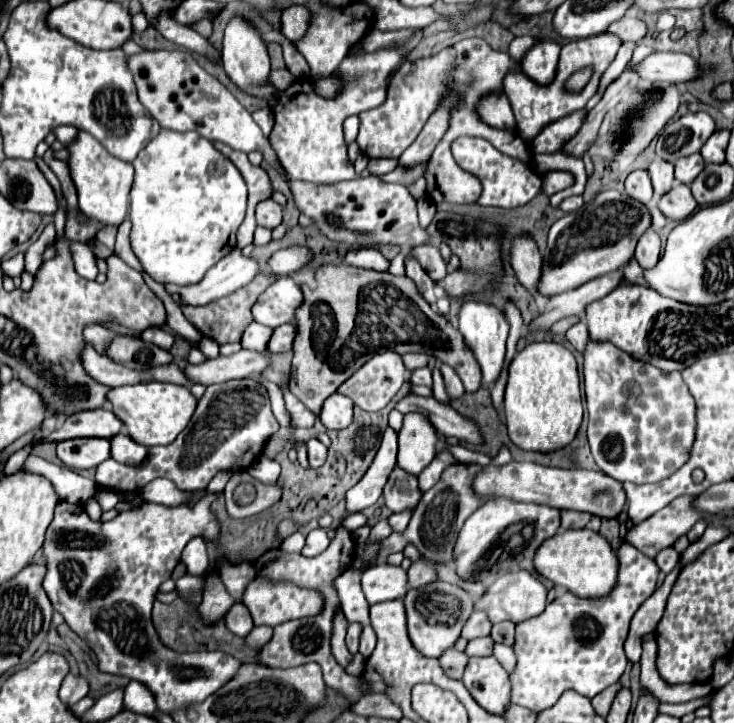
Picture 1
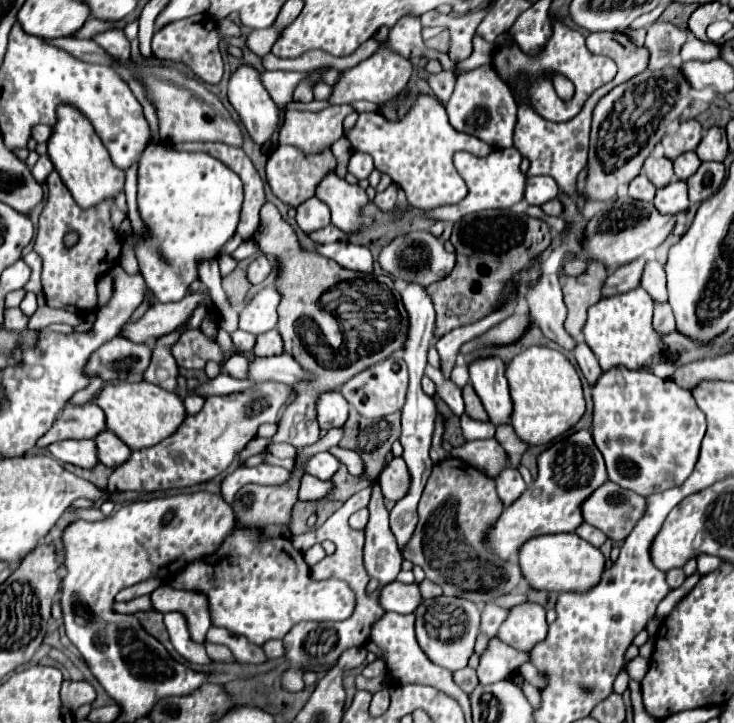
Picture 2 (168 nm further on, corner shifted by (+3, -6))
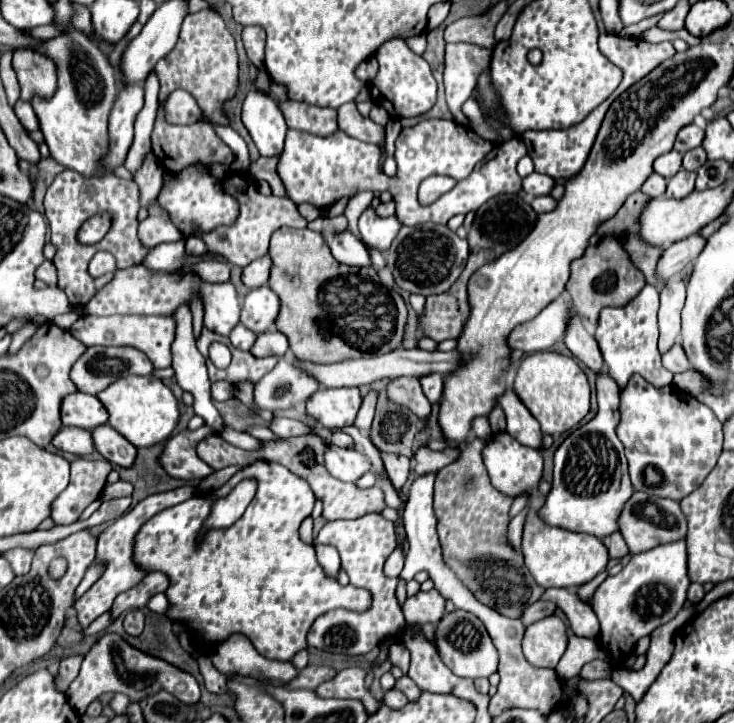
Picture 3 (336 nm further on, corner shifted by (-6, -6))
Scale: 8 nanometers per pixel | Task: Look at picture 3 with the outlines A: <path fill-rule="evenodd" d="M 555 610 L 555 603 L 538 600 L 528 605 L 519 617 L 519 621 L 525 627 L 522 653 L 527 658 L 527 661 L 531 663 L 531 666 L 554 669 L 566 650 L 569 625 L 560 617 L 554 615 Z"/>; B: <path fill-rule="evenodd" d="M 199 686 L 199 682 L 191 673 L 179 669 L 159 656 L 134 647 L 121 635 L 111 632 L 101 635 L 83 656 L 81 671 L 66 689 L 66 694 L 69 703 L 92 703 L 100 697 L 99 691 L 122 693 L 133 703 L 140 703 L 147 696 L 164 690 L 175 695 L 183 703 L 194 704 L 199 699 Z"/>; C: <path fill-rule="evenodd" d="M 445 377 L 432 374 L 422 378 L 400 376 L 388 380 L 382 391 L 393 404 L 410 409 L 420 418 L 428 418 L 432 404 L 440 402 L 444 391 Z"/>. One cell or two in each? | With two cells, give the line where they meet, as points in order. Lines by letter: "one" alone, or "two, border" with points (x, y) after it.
A: two, border (553, 614), (548, 614), (525, 627)
B: one
C: two, border (420, 378), (419, 382), (422, 393), (432, 403)

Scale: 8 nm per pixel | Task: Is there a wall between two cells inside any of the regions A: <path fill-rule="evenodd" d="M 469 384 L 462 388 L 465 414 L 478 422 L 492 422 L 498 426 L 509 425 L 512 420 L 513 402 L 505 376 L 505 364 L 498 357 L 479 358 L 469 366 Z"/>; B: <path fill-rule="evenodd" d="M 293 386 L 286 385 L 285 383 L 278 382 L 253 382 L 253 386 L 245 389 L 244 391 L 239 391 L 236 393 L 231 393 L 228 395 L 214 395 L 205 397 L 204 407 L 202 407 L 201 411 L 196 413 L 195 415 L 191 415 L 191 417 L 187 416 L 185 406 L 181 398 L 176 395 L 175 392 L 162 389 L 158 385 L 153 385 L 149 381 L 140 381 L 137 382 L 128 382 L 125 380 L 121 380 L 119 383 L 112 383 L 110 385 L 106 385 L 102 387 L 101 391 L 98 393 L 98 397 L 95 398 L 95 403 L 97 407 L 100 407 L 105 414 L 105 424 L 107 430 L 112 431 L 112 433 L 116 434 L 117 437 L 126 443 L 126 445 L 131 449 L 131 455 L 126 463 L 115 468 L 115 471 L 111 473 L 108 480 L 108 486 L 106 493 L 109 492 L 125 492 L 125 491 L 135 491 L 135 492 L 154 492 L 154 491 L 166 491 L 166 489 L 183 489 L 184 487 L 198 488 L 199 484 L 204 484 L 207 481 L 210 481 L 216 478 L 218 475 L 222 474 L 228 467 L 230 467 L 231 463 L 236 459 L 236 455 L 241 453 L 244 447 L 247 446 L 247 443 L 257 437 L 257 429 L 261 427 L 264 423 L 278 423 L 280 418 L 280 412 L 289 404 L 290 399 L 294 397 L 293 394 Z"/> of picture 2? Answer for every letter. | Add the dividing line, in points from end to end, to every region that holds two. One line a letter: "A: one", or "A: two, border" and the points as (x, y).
A: two, border (470, 383), (480, 401), (489, 419)
B: two, border (186, 415), (181, 424), (167, 437), (152, 446), (138, 448), (131, 452)

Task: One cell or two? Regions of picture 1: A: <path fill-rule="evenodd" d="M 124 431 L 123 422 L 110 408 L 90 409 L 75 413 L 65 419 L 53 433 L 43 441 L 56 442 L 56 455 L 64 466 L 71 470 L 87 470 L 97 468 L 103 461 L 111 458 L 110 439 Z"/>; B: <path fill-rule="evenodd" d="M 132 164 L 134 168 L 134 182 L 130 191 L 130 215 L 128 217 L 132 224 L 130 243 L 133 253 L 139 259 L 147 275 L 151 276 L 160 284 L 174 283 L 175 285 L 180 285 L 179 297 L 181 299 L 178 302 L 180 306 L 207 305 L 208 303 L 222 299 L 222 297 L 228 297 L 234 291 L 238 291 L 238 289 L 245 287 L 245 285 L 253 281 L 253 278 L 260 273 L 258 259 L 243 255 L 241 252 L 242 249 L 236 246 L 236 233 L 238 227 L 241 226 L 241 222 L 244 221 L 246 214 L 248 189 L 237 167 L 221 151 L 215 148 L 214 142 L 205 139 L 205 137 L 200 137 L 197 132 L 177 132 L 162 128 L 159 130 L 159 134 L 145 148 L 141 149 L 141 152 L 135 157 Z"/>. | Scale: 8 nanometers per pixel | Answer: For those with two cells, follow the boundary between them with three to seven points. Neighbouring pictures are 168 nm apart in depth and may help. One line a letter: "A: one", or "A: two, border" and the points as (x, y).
A: two, border (109, 440), (97, 436), (80, 436), (56, 442)
B: two, border (235, 245), (232, 251), (225, 254), (200, 280), (194, 284), (181, 286)

